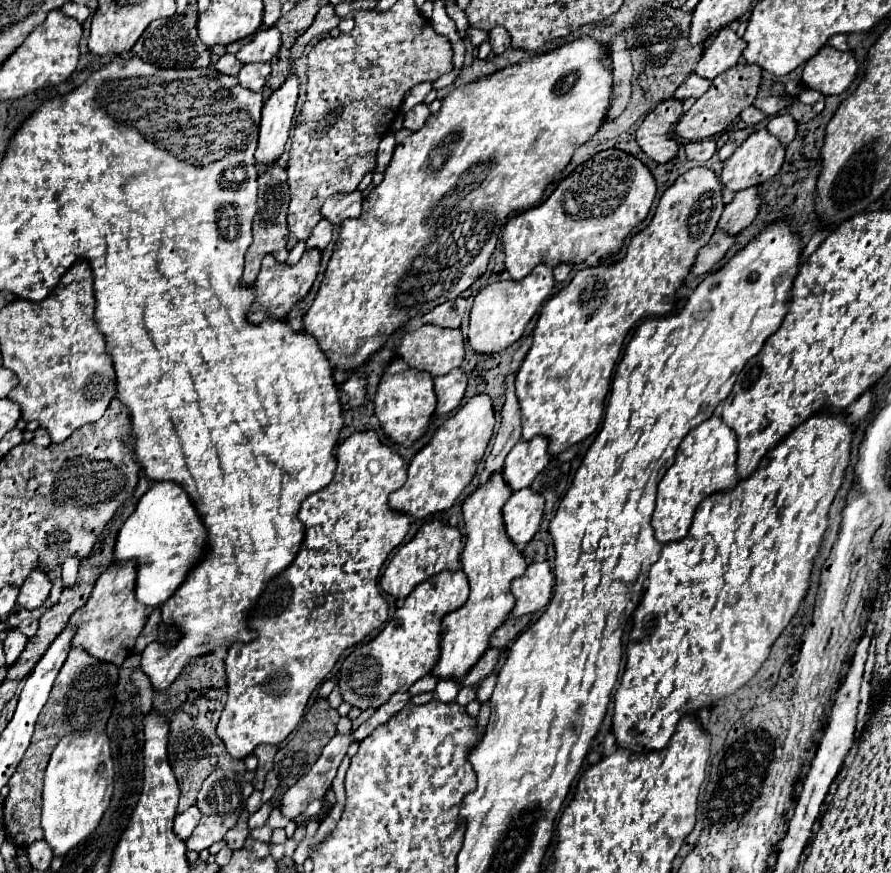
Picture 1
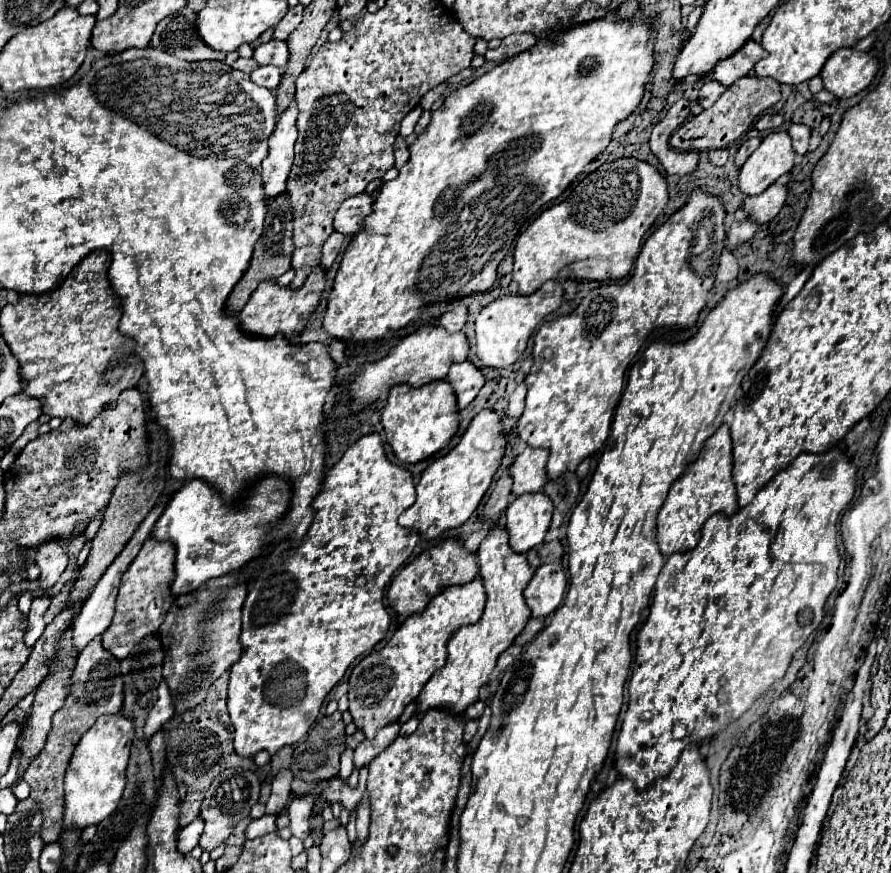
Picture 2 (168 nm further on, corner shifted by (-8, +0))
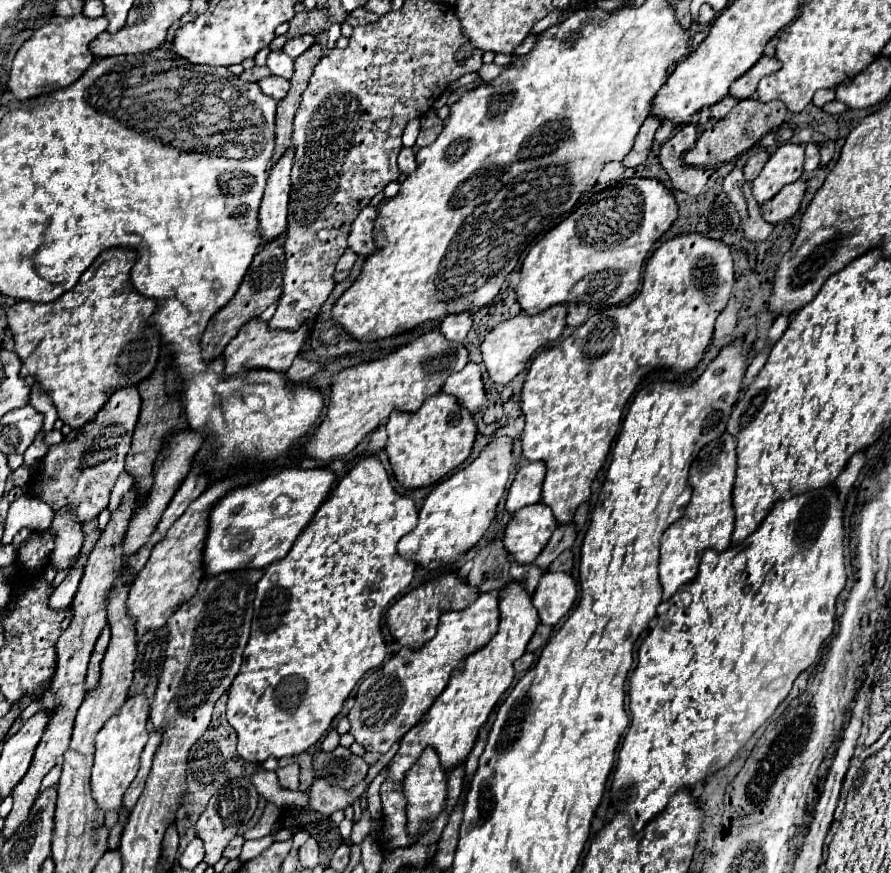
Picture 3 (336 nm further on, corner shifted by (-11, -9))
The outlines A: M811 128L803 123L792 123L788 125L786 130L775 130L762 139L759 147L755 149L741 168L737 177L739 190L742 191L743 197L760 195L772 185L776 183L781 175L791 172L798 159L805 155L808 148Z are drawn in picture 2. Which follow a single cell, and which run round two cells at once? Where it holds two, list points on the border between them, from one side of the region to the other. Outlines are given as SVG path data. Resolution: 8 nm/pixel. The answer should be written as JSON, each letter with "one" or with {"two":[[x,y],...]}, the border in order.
{"A":{"two":[[786,129],[791,144],[797,159]]}}

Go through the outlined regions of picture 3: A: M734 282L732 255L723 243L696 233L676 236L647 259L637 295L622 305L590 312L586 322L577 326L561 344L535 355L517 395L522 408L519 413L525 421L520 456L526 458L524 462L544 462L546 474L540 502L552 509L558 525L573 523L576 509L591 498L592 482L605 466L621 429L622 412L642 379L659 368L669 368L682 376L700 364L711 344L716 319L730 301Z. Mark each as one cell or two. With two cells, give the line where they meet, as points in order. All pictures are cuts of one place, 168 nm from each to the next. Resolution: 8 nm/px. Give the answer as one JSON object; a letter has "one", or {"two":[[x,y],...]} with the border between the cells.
{"A":"one"}

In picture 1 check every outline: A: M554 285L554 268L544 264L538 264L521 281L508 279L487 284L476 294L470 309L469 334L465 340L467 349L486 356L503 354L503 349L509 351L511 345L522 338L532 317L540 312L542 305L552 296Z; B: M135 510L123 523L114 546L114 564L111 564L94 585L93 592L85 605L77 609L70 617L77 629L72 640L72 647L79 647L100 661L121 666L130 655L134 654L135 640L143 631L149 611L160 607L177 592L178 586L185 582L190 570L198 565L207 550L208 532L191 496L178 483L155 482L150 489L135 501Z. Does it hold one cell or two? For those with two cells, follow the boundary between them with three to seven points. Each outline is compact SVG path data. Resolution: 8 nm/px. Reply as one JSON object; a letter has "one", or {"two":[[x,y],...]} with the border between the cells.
{"A":"one","B":{"two":[[114,564],[134,564],[135,597],[150,609]]}}

